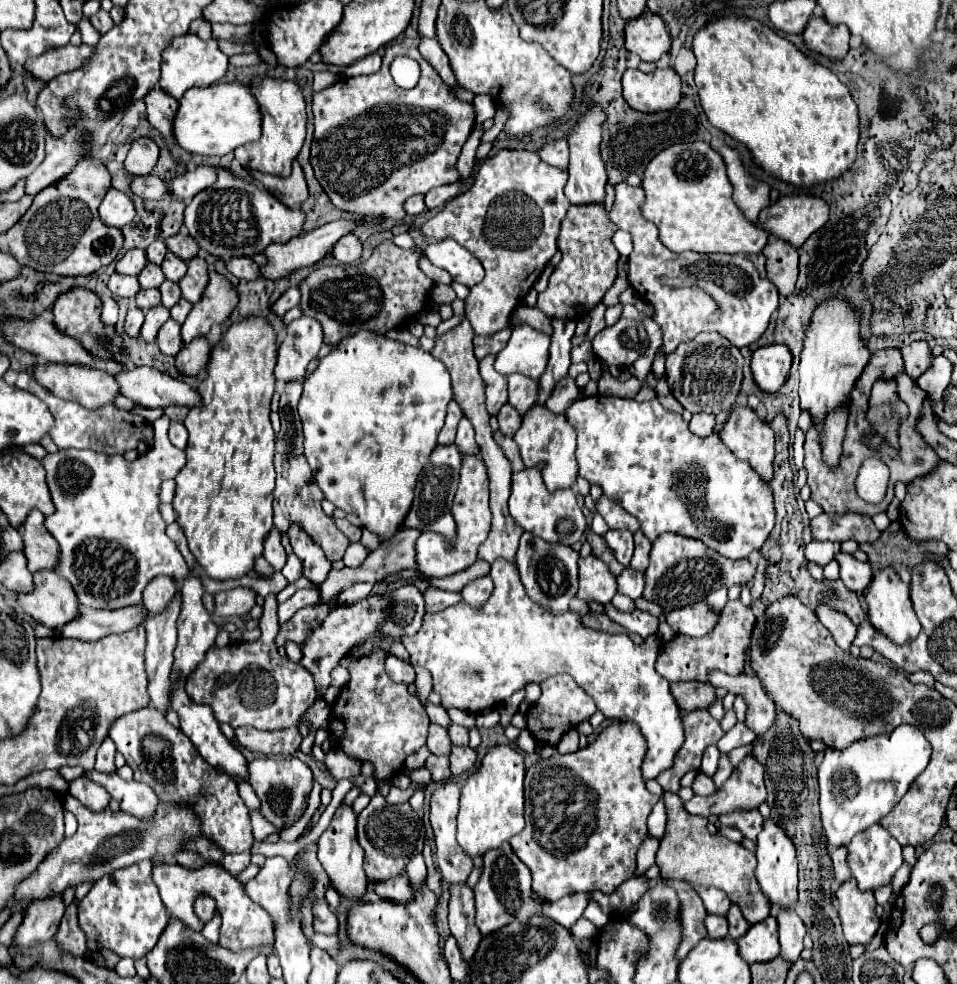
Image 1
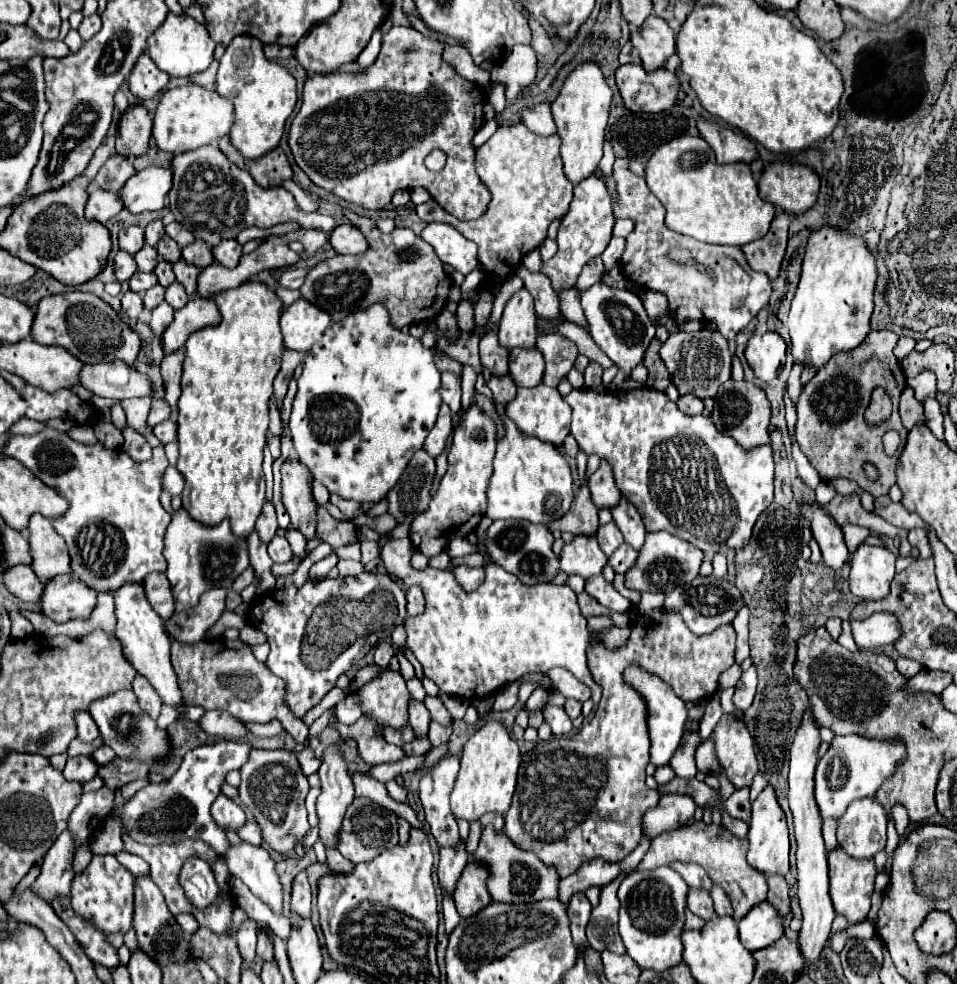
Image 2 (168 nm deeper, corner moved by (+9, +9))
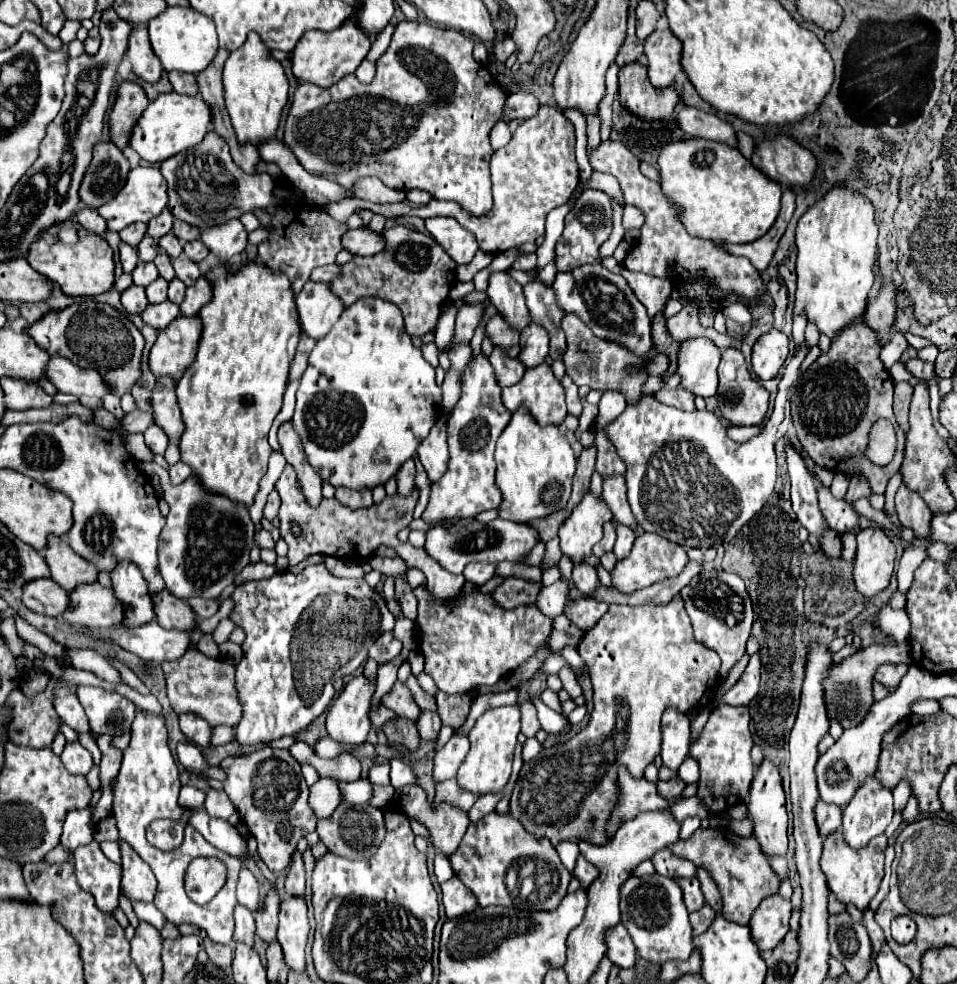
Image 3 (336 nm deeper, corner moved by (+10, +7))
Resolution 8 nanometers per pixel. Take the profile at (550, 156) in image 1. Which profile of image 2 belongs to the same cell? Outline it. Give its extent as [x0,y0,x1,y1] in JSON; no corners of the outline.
[522,103,556,137]

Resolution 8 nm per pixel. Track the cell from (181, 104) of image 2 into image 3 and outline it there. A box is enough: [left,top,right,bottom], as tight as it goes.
[129,93,211,163]

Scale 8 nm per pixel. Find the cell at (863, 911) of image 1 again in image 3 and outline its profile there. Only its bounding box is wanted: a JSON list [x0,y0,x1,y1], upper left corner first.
[821,831,887,909]

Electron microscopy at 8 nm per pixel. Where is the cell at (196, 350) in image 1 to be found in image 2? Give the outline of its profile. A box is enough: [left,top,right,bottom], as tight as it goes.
[162,349,184,419]

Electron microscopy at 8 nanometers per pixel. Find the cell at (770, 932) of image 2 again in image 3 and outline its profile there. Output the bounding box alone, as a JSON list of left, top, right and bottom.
[749,895,791,951]

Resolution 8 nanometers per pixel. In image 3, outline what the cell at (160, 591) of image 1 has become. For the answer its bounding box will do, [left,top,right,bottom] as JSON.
[153,591,195,629]

